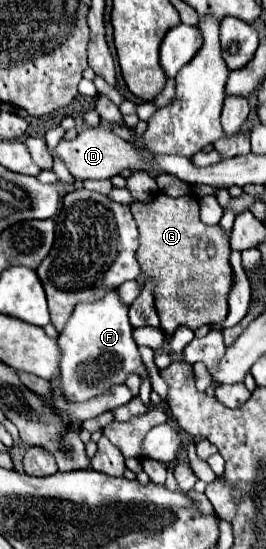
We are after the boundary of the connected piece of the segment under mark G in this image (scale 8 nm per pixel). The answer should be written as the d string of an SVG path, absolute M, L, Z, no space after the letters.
M156 194L150 202L134 202L132 214L140 234L140 246L136 260L142 272L156 280L154 298L160 316L160 328L166 334L174 334L178 326L188 326L198 330L204 324L222 324L228 316L228 294L234 284L234 272L230 266L230 234L222 230L220 224L208 226L200 220L200 204L194 194L172 198L168 194Z

